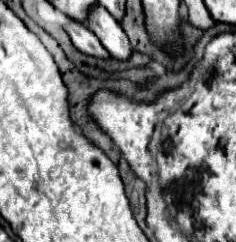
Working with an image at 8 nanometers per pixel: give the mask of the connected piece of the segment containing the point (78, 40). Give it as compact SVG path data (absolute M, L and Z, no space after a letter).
M72 21L66 25L66 33L70 35L74 47L84 53L84 55L90 55L90 57L98 57L98 59L108 59L108 51L102 47L102 43L98 41L98 37L82 23L78 21Z

